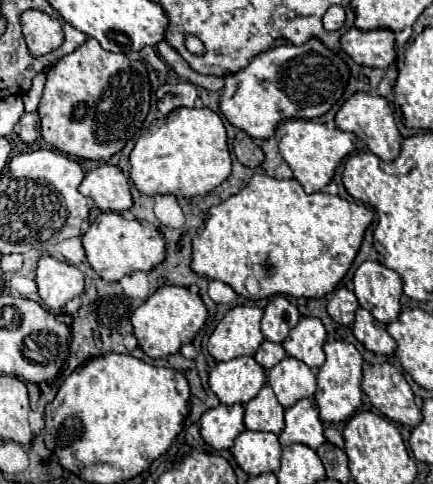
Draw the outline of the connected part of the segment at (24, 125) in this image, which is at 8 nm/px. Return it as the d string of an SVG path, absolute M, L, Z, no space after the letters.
M24 113L18 123L18 135L24 143L34 143L40 137L40 117L38 113Z

